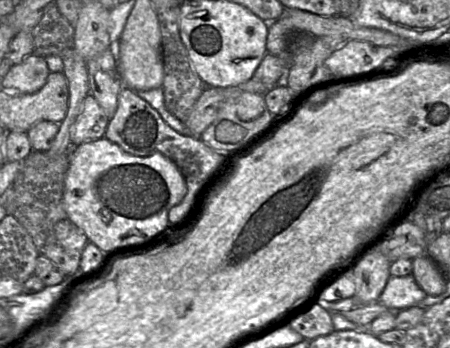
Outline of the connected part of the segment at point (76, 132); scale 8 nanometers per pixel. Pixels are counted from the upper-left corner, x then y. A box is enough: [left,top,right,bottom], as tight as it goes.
[71,94,109,147]

